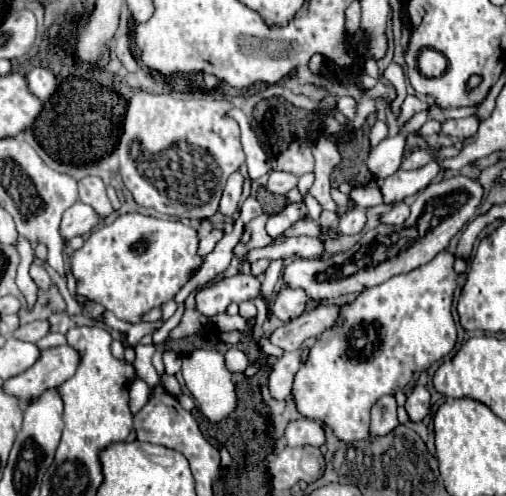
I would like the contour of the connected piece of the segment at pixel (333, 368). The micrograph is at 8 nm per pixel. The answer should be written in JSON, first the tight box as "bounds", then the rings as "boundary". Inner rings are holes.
{"bounds":[293,251,457,441],"boundary":[[[441,251],[433,261],[413,269],[407,275],[391,277],[389,281],[365,289],[353,303],[343,305],[341,317],[333,329],[323,333],[309,351],[307,363],[295,375],[293,393],[297,409],[309,419],[317,419],[333,429],[341,441],[355,441],[369,437],[369,411],[381,395],[395,393],[405,387],[413,373],[429,369],[433,361],[443,359],[457,341],[455,323],[451,317],[451,301],[455,291],[455,257]]]}

